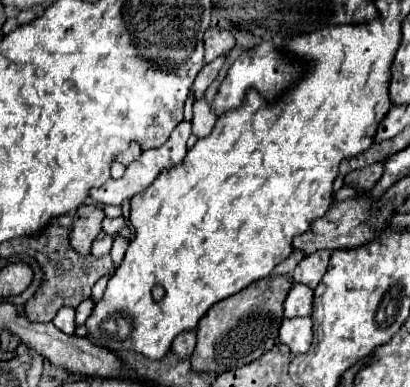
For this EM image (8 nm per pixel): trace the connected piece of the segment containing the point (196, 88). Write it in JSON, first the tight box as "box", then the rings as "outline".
{"box":[190,58,224,100],"outline":[[[218,58],[218,62],[210,62],[198,72],[198,76],[196,76],[196,80],[194,80],[192,88],[190,88],[190,92],[194,94],[196,100],[204,98],[204,92],[212,84],[212,80],[218,76],[218,70],[222,68],[222,62],[224,62],[224,58]]]}

